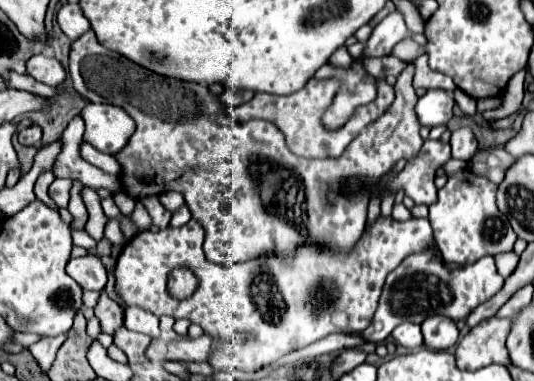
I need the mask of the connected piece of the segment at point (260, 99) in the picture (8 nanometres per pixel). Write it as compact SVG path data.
M309 79L307 85L303 89L299 89L297 93L285 95L285 97L255 95L249 103L229 109L227 113L231 119L237 119L237 121L265 119L265 121L275 123L277 129L285 135L285 143L293 155L299 155L303 159L325 159L325 157L335 159L335 157L341 157L341 153L347 149L347 145L359 135L359 131L365 129L375 119L379 119L391 105L391 101L395 99L393 87L389 87L385 83L385 79L379 79L379 97L375 99L375 103L369 103L367 107L359 107L359 111L355 111L355 115L343 129L329 133L329 131L323 131L323 127L319 127L319 115L323 115L323 111L327 109L327 103L331 103L337 87L339 87L339 83L335 83L333 79Z

